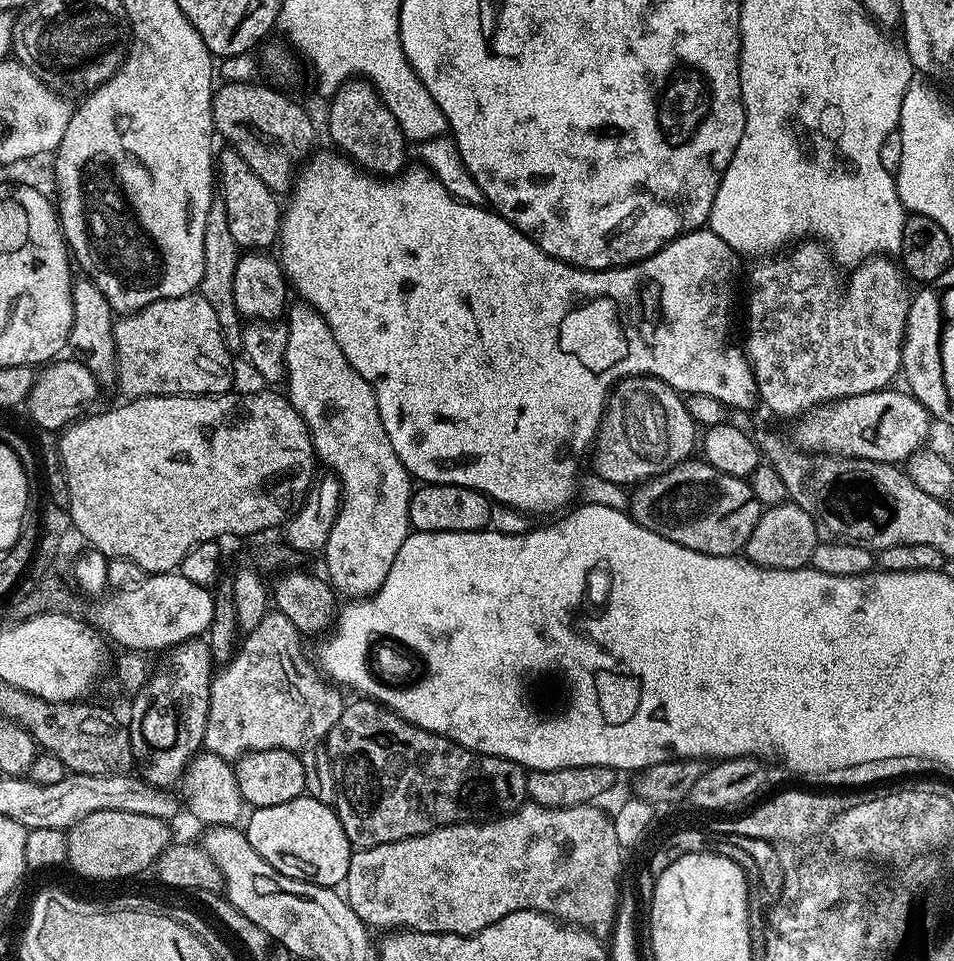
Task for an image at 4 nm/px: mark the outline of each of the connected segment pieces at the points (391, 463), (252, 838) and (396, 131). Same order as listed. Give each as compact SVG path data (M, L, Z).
M294 304L286 312L286 395L294 410L298 410L306 422L317 461L323 467L325 464L328 467L325 469L331 470L340 480L340 509L322 553L324 564L328 567L326 576L337 593L345 592L345 597L348 598L367 598L380 589L382 582L386 582L386 574L390 574L390 566L394 558L398 558L402 542L406 542L410 534L408 507L414 491L414 481L402 466L398 454L394 454L390 438L386 438L386 426L382 426L382 418L378 414L376 395L366 378L362 378L362 374L358 374L358 370L346 362L346 354L342 354L342 346L334 342L330 326L326 326L326 322L311 304Z
M302 795L290 802L278 802L278 806L262 806L252 808L247 813L246 835L250 846L254 846L261 858L266 858L274 870L282 870L282 874L290 874L290 878L305 880L323 888L336 888L343 885L346 874L350 870L350 858L353 854L352 843L346 838L346 830L342 830L342 822L336 816L335 807L323 804L313 797Z
M350 78L333 94L327 104L328 136L332 139L333 145L331 144L331 147L337 153L347 156L353 164L359 166L363 171L381 178L391 178L405 167L404 147L406 147L406 141L402 134L402 126L398 126L394 114L390 114L390 110L386 110L382 98L367 80Z

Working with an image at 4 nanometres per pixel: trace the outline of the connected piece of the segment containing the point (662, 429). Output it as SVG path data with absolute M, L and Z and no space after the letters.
M628 376L611 389L608 397L608 406L604 409L604 417L600 420L600 429L596 432L594 472L595 475L615 484L636 486L689 459L693 455L692 447L695 444L697 447L698 426L690 418L690 414L686 414L681 393L653 376Z

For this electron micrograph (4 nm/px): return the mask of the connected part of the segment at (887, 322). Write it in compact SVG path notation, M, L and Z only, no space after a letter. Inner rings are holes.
M808 238L789 247L783 254L776 254L753 264L756 265L753 266L752 273L748 276L748 329L744 332L742 347L744 355L748 357L748 366L752 370L752 377L756 380L756 395L759 403L765 404L774 415L800 418L820 405L845 400L852 395L870 394L872 391L887 389L893 383L891 380L895 376L897 379L901 375L900 363L902 362L902 346L904 345L910 291L908 292L909 281L906 279L901 265L895 259L887 256L874 256L870 260L865 260L863 264L851 269L849 276L852 277L843 284L839 274L836 273L838 268L828 249L819 240Z

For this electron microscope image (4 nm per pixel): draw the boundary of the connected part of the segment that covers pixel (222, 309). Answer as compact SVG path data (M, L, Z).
M213 199L210 206L210 214L206 214L206 238L202 238L202 250L204 251L204 265L202 266L202 282L199 295L210 302L214 314L218 314L218 326L228 351L236 354L242 349L242 317L240 311L234 306L234 269L242 255L242 249L234 242L234 234L230 234L230 222L226 218L226 206L224 201Z

